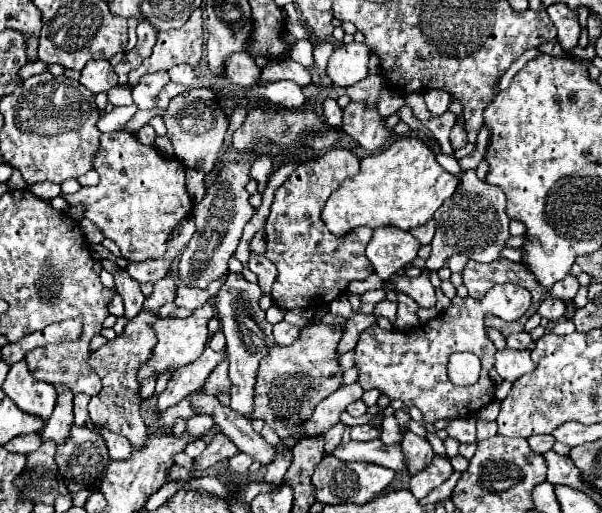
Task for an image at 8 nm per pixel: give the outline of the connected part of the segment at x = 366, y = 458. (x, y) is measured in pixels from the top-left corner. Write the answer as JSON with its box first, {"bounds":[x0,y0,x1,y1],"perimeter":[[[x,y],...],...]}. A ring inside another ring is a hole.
{"bounds":[333,440,407,472],"perimeter":[[[381,440],[349,442],[343,446],[337,446],[333,456],[345,462],[371,462],[385,468],[393,468],[395,472],[407,472],[407,462],[405,462],[401,444],[387,446]]]}

